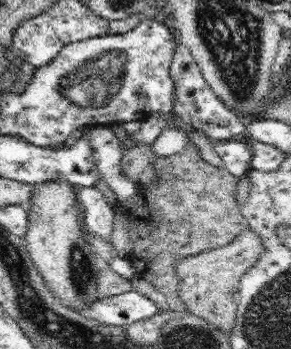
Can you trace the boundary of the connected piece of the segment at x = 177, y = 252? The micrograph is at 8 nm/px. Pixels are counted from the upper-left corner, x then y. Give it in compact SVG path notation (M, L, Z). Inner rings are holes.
M172 112L163 115L165 129L178 128L188 137L188 146L178 154L158 157L155 172L158 178L154 187L138 187L133 202L117 200L113 207L130 223L132 252L129 260L136 277L148 281L164 293L172 311L184 313L185 302L179 297L180 285L176 277L178 259L188 255L214 250L232 242L244 229L247 221L236 203L236 178L226 168L214 167L200 158L200 152L193 142L192 125Z

